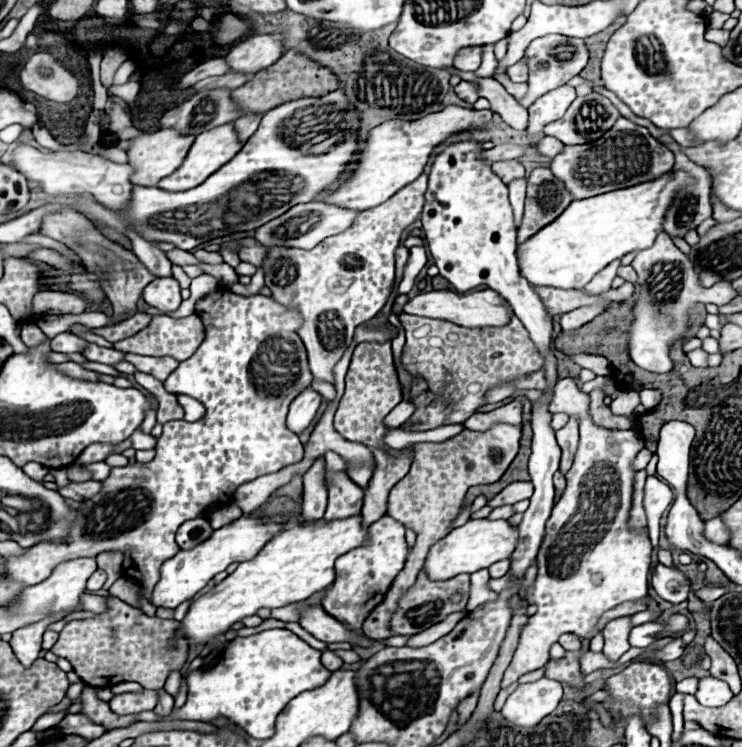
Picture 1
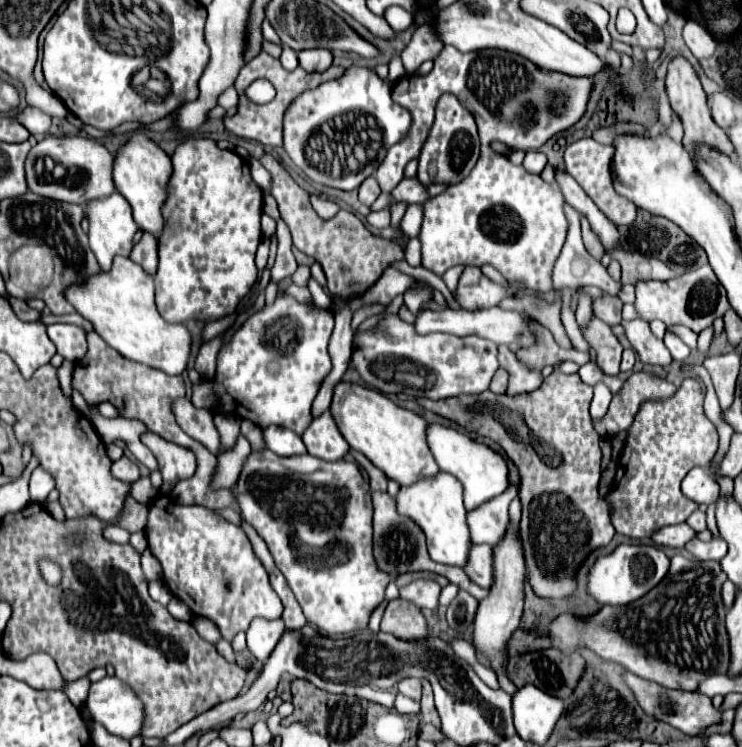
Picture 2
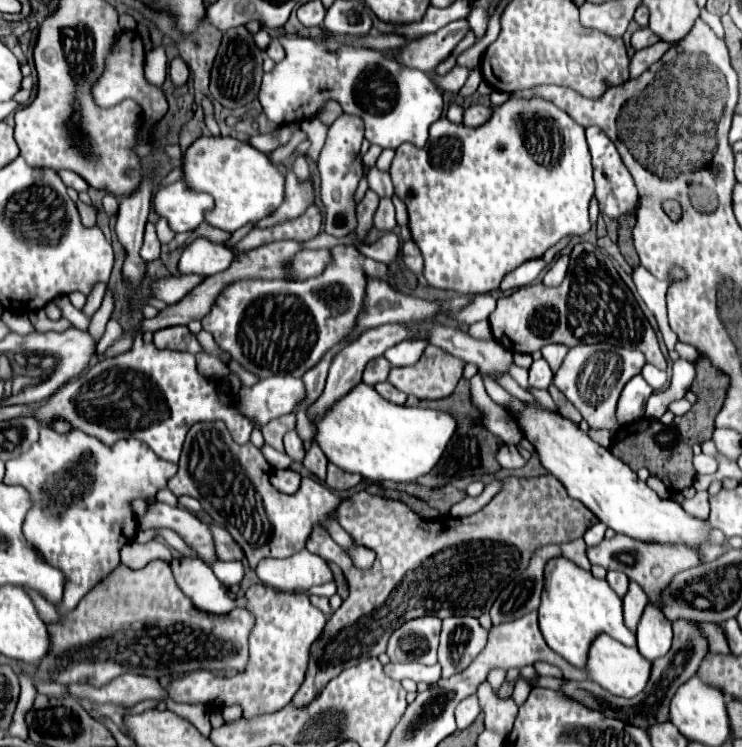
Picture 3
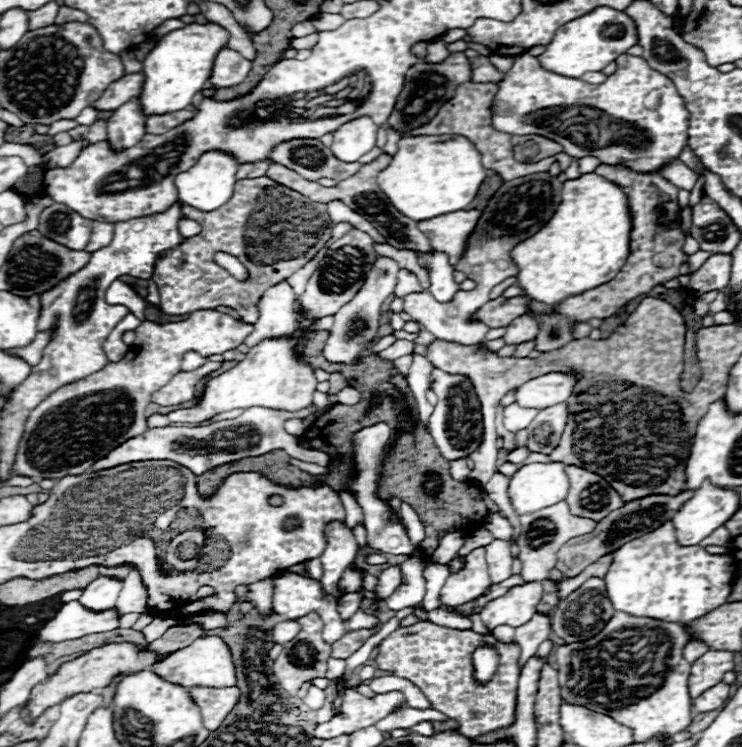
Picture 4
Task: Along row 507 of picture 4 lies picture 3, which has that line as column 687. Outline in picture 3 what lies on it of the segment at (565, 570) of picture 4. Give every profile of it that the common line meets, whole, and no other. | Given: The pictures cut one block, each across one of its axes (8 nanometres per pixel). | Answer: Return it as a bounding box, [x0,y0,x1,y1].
[560,620,706,726]

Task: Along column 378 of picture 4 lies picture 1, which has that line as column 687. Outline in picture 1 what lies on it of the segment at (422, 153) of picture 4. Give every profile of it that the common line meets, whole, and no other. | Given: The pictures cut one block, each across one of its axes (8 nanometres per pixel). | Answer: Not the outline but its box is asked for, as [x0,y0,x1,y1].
[518,170,694,288]

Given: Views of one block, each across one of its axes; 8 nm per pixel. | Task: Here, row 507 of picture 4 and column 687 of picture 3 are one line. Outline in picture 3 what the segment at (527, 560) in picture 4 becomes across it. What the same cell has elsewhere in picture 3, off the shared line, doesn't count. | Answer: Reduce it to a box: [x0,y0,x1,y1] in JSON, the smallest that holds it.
[586,534,700,602]

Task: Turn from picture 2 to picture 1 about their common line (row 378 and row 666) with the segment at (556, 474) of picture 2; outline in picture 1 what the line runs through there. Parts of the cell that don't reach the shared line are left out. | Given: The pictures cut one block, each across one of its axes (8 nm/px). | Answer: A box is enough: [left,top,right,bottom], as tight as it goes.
[544,648,588,690]

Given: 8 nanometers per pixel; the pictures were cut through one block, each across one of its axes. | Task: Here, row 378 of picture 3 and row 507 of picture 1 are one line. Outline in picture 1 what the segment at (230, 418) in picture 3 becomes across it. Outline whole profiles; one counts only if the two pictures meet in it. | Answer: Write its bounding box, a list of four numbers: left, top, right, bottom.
[4,290,312,600]

